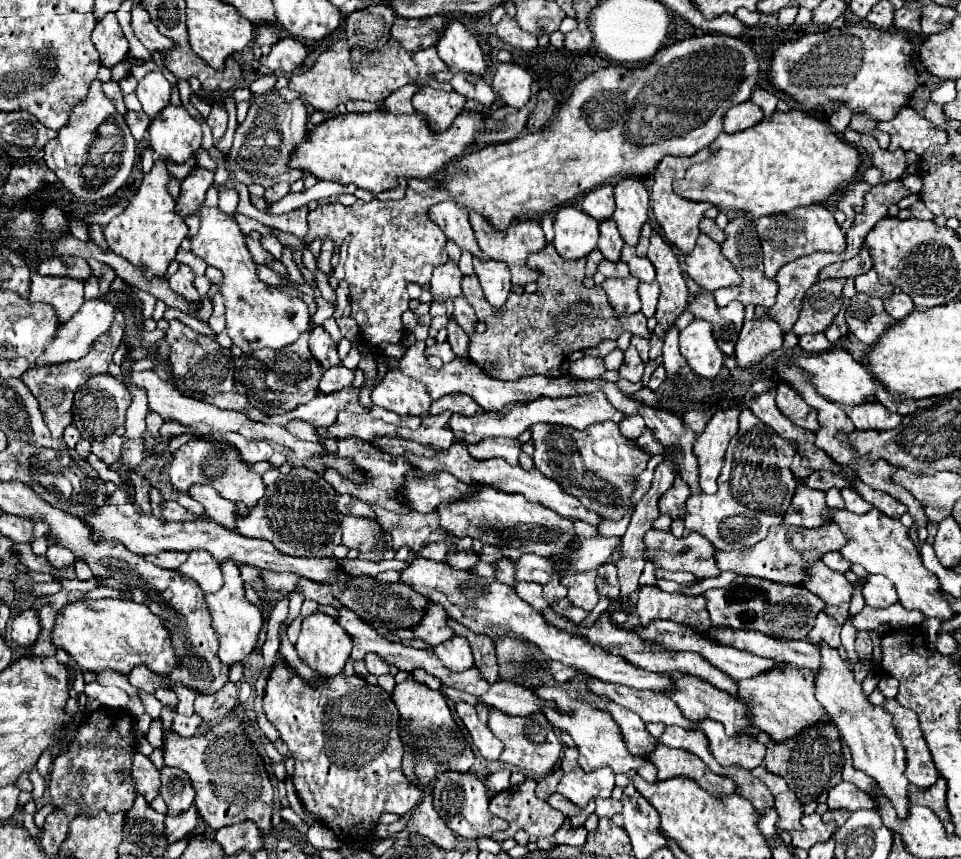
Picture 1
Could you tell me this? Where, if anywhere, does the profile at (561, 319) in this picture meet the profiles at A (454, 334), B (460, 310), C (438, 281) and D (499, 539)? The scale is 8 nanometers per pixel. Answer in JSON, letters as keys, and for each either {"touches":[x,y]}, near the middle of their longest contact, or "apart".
{"A":{"touches":[468,349]},"B":{"touches":[471,306]},"C":{"touches":[460,285]},"D":"apart"}

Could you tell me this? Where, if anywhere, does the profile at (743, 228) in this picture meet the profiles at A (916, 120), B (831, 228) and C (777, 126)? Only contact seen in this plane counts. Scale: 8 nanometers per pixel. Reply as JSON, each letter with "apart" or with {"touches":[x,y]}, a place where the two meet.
{"A":"apart","B":{"touches":[761,250]},"C":{"touches":[747,212]}}

